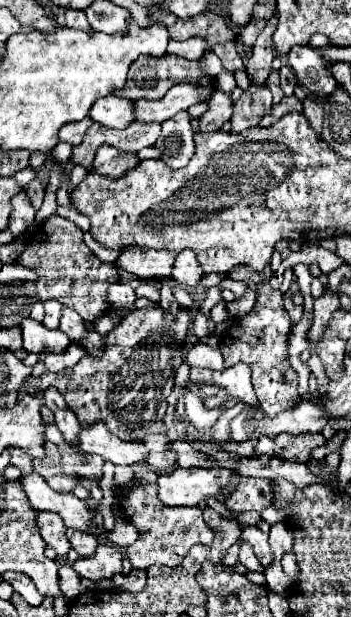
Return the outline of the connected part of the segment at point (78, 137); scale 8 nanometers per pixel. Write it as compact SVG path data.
M85 117L83 121L73 121L73 123L67 123L63 125L63 129L59 129L59 141L65 141L65 143L71 143L71 145L79 145L83 141L83 135L87 131L87 127L91 125L93 121L89 117Z

